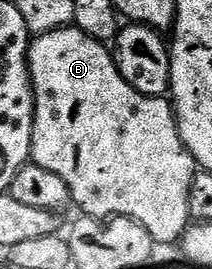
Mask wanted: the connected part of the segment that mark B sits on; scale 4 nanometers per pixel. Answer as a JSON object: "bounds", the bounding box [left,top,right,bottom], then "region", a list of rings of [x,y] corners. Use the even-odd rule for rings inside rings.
{"bounds":[27,25,196,244],"region":[[[74,25],[62,26],[59,30],[34,35],[27,47],[27,63],[29,64],[29,76],[31,87],[35,97],[35,115],[33,116],[33,136],[31,137],[30,161],[36,166],[46,168],[48,172],[61,176],[65,184],[69,184],[71,201],[77,207],[80,206],[82,213],[88,218],[110,220],[113,218],[131,218],[139,222],[145,232],[156,244],[163,242],[178,243],[191,222],[189,212],[189,188],[193,184],[193,176],[196,172],[195,158],[189,152],[189,148],[181,140],[179,135],[179,120],[177,111],[166,97],[154,98],[137,92],[129,84],[125,84],[125,76],[117,72],[115,55],[104,43],[85,36],[85,32],[75,29]]]}

